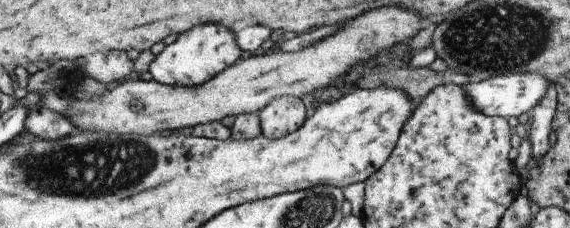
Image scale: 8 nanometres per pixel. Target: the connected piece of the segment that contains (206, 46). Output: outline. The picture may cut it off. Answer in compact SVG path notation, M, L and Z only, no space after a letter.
M218 23L200 25L194 31L184 33L174 45L170 45L152 64L151 73L159 82L175 86L201 86L212 81L217 75L224 73L242 60L244 48L238 45L236 33Z

